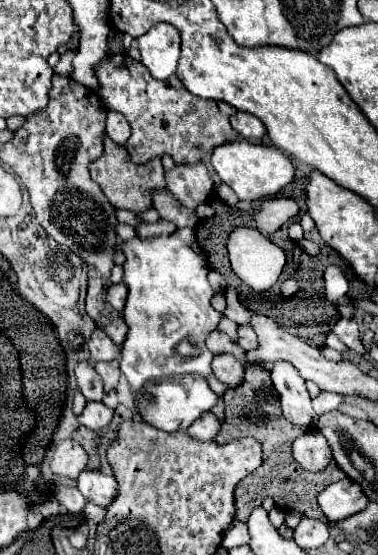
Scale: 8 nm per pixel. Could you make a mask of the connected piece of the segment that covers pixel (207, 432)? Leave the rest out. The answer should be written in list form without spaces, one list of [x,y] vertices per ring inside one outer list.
[[[205,413],[195,423],[191,423],[191,427],[187,427],[185,433],[199,441],[211,441],[211,439],[215,439],[219,427],[221,427],[221,423],[217,421],[217,417],[213,413]]]

